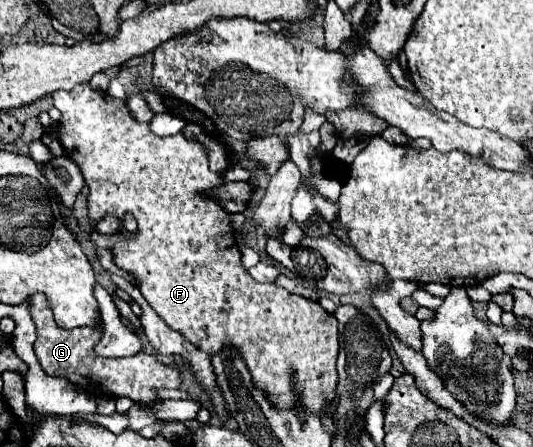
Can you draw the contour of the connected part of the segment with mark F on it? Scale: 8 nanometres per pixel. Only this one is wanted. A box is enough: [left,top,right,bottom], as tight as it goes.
[52,82,338,418]

